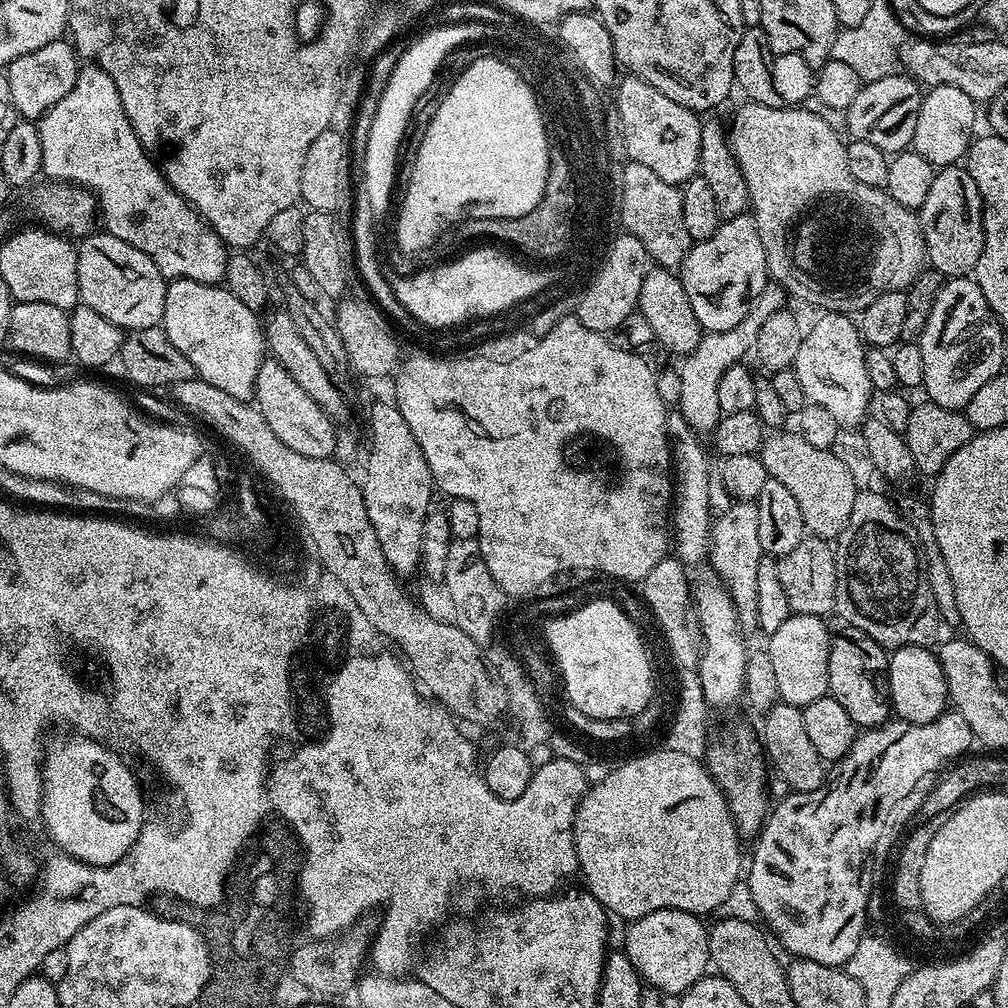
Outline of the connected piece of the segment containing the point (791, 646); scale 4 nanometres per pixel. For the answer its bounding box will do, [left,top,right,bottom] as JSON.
[766,614,832,709]

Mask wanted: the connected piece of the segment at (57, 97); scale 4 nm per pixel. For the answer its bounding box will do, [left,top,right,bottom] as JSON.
[6,38,81,121]

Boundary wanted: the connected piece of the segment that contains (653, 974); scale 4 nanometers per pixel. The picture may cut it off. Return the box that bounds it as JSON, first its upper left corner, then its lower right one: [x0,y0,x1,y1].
[622,910,711,996]

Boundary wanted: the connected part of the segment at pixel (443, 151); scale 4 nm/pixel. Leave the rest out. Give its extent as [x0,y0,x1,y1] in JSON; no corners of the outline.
[396,57,548,252]

